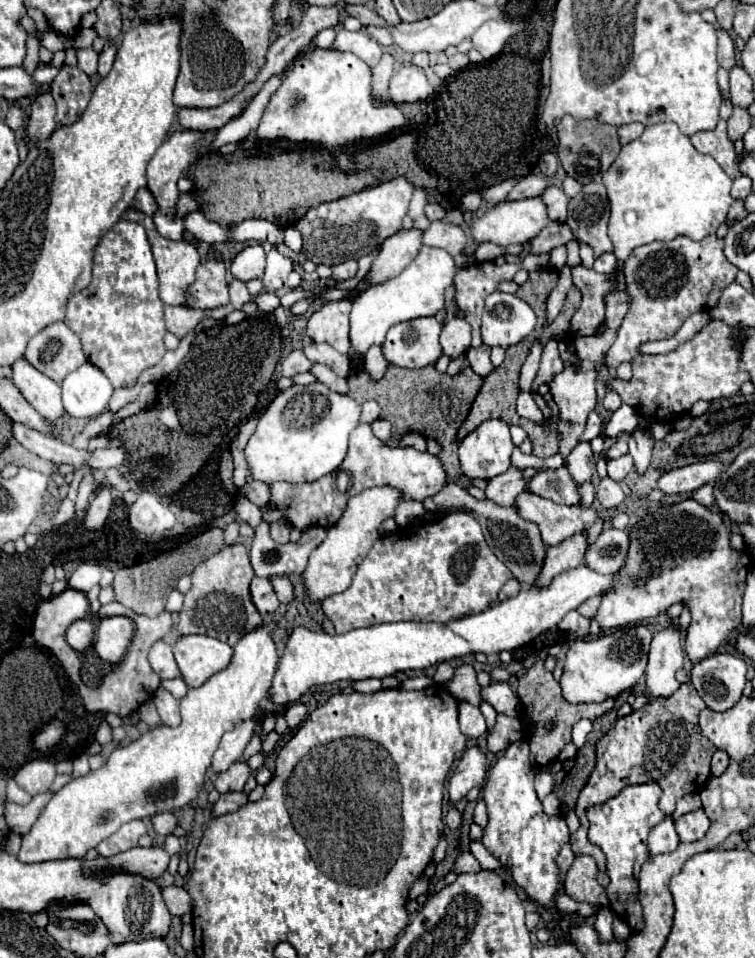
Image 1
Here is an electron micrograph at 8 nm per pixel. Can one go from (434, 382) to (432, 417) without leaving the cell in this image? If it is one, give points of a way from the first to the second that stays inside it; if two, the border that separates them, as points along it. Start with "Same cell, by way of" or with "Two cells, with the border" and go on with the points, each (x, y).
Same cell, by way of (436, 399)

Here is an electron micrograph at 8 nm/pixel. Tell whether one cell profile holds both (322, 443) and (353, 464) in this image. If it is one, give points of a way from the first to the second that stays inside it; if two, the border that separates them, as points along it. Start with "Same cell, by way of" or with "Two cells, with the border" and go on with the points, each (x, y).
Two cells, with the border (270, 486), (282, 481), (293, 484), (312, 482), (332, 474), (344, 462), (349, 447), (349, 436), (359, 425), (359, 422)

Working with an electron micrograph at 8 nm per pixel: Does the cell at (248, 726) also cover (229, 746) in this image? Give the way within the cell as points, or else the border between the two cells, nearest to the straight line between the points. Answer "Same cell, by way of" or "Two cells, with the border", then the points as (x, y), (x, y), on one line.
Same cell, by way of (235, 744)

